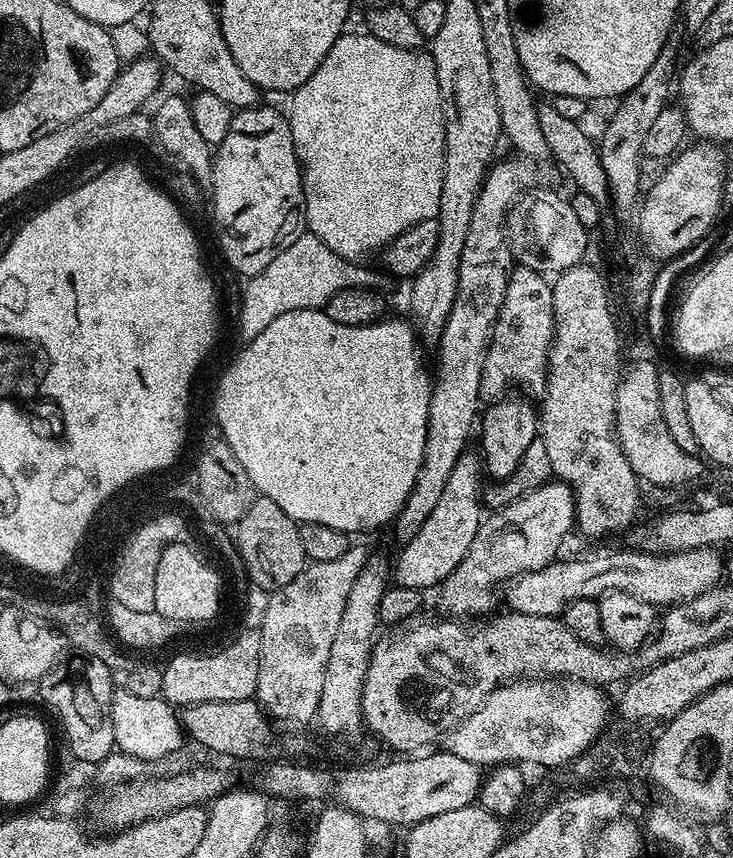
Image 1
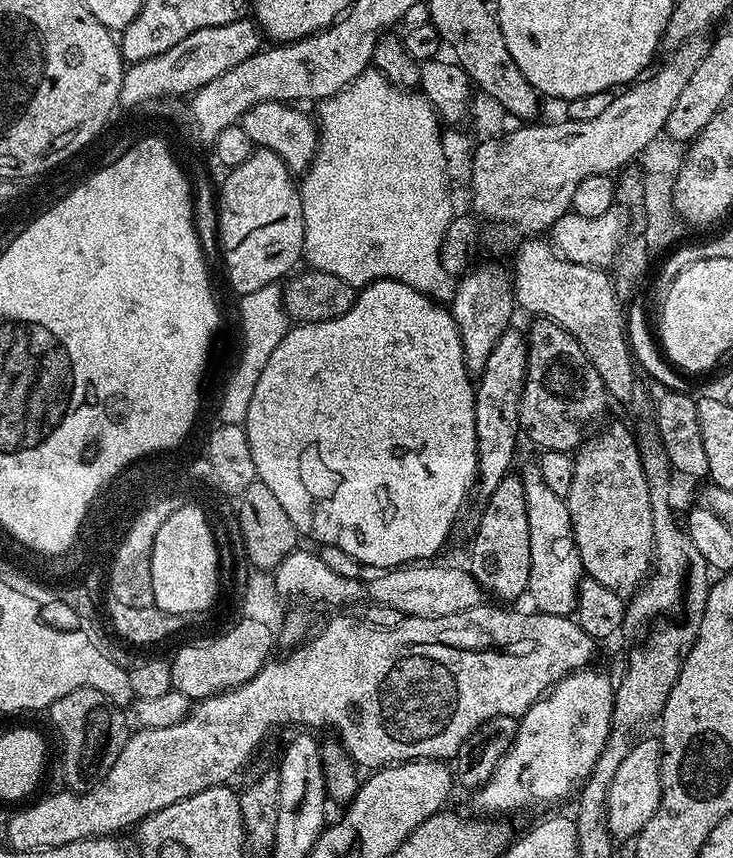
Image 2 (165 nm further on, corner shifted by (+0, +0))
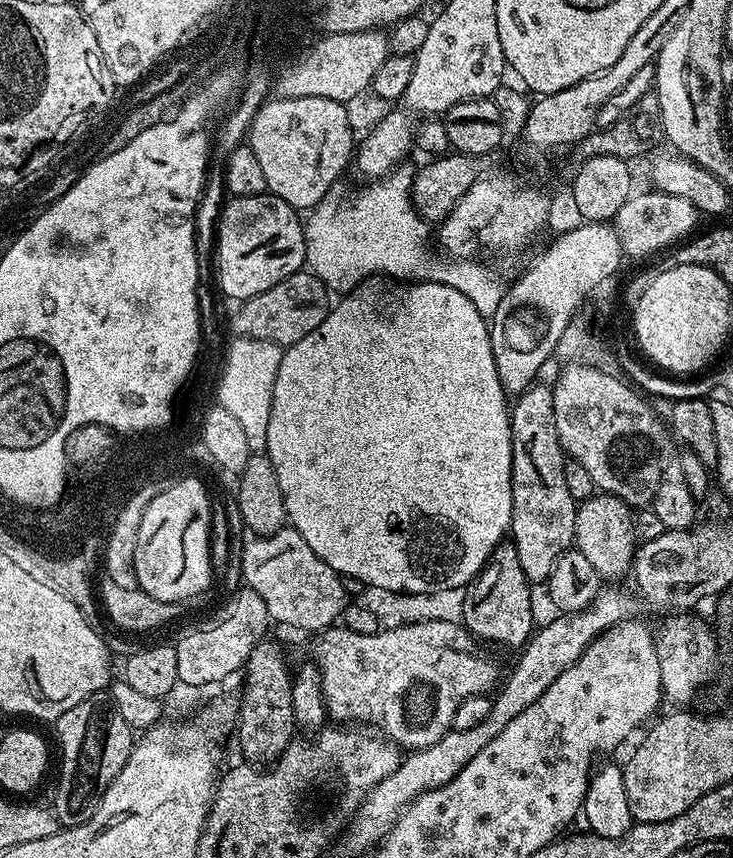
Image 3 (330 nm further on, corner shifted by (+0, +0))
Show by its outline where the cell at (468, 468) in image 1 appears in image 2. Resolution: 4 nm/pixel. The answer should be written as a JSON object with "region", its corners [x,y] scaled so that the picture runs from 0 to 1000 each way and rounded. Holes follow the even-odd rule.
{"region":[[[694,385],[679,394],[663,427],[652,435],[648,449],[649,467],[647,469],[647,506],[652,524],[649,554],[653,563],[667,570],[679,566],[685,557],[694,554],[698,530],[704,527],[704,512],[711,512],[709,465],[715,453],[715,442],[720,430],[720,399],[714,390]]]}

